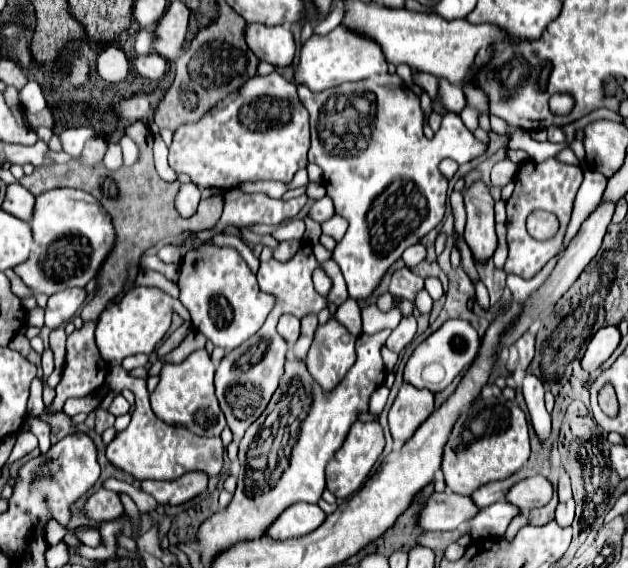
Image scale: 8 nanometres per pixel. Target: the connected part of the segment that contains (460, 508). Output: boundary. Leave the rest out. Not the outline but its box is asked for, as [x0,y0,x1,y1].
[418,492,478,532]

